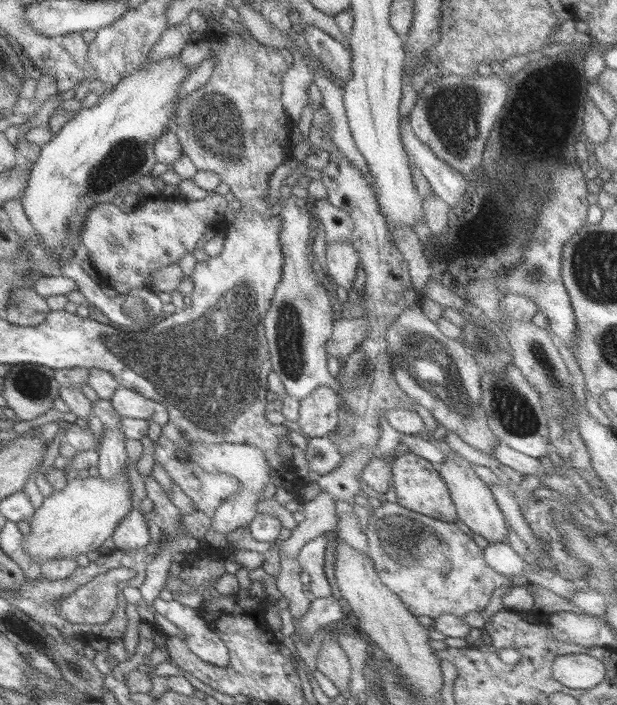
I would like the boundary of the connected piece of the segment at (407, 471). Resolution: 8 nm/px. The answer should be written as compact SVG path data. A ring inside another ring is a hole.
M409 453L395 457L390 468L390 480L397 495L397 505L443 523L454 524L456 522L456 513L447 488L433 465L415 454Z

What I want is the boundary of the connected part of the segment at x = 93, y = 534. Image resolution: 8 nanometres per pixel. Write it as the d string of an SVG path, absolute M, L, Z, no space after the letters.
M125 440L124 448L126 464L117 479L101 481L97 478L79 476L67 481L61 491L54 490L51 496L43 498L41 506L34 510L27 521L30 532L23 536L21 542L21 550L29 558L29 562L40 565L41 562L53 558L59 560L62 557L87 554L110 538L117 524L130 514L132 506L126 466L130 463L135 465L142 453L142 445L137 440Z

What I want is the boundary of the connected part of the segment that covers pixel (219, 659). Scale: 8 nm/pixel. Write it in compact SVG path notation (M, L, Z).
M161 598L153 600L155 614L161 614L185 634L185 645L199 660L211 666L226 667L228 663L227 647L221 639L207 627L197 607L179 604L175 599L165 602Z

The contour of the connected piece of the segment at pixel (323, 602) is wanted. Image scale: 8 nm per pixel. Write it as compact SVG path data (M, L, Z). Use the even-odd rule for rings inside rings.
M332 597L313 598L305 613L297 621L295 619L292 620L293 634L295 636L297 632L301 632L301 634L314 634L317 628L326 626L329 622L341 620L343 617L342 607Z

